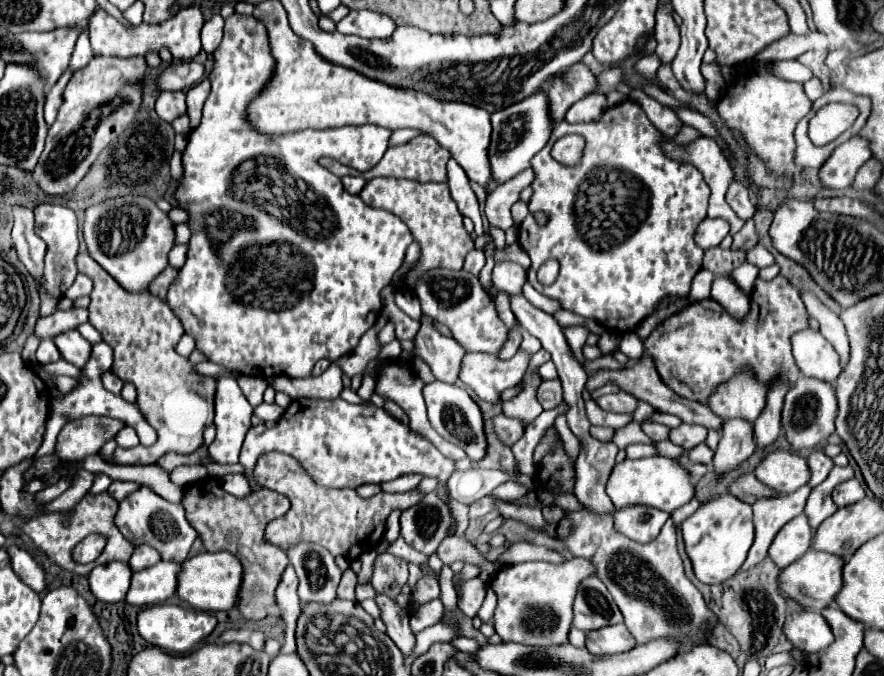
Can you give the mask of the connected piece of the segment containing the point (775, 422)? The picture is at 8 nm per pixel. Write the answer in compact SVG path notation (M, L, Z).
M774 382L772 388L768 390L768 404L764 412L758 416L758 420L752 422L756 448L766 448L776 442L780 434L780 412L786 392L788 392L788 384L782 382Z

